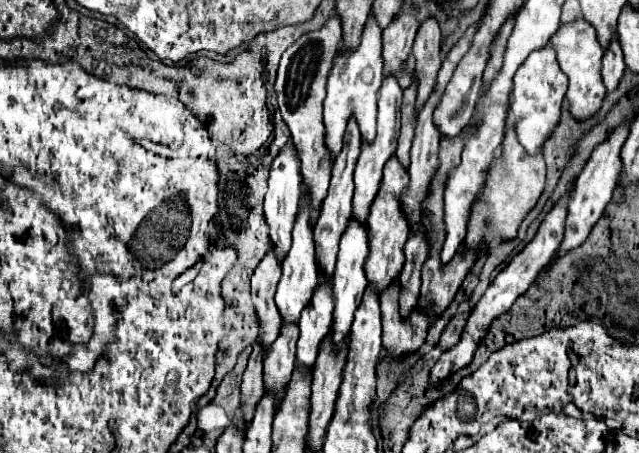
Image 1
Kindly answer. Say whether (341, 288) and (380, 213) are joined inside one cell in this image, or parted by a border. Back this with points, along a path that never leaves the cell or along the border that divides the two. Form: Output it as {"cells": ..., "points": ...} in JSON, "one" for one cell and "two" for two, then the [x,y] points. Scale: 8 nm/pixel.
{"cells":"two","points":[[367,225],[369,237],[369,253],[367,262],[364,265],[364,273],[367,277],[368,286]]}

